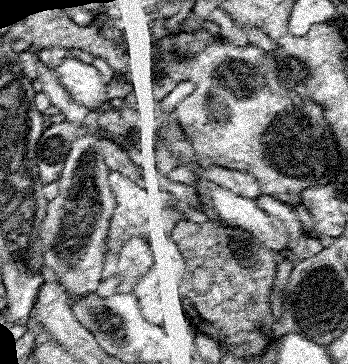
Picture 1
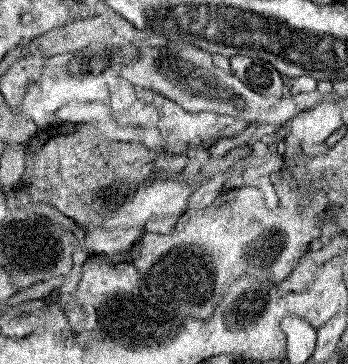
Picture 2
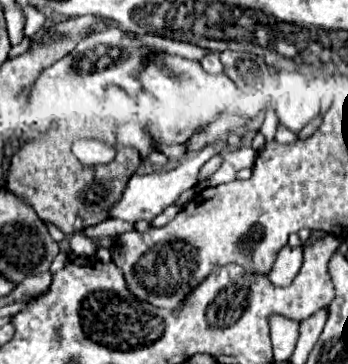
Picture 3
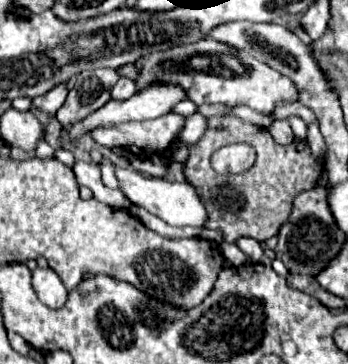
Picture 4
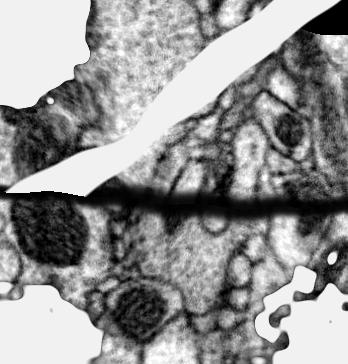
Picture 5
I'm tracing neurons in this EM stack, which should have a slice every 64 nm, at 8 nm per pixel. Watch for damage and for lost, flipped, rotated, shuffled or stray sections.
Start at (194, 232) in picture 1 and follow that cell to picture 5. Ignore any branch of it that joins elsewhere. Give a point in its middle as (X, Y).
(168, 234)

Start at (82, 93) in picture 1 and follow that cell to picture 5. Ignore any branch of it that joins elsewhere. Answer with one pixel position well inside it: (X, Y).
(232, 11)

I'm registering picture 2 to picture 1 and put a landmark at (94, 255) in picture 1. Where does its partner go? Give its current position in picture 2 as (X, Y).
(145, 78)

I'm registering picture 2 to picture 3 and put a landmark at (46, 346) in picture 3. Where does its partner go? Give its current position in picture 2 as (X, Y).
(63, 343)

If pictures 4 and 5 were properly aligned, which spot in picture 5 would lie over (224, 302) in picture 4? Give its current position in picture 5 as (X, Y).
(73, 218)

